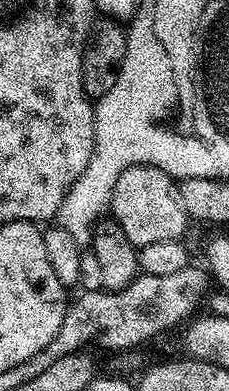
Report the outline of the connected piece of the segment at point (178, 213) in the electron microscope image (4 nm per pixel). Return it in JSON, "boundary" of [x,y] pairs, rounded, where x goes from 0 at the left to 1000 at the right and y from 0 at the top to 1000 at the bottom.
{"boundary":[[[568,425],[498,460],[480,547],[594,634],[703,614],[790,614],[808,606],[803,586],[830,578],[773,468],[668,425]]]}

